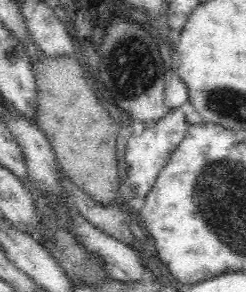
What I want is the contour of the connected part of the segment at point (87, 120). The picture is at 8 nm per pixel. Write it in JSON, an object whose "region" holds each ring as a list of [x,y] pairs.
{"region":[[[40,56],[32,64],[37,82],[37,116],[35,123],[45,133],[48,143],[54,150],[57,162],[66,174],[67,179],[74,182],[85,194],[88,194],[100,206],[121,205],[120,186],[122,179],[118,176],[118,160],[116,155],[116,139],[119,124],[110,119],[106,109],[98,102],[96,93],[86,84],[84,71],[74,56],[50,58]]]}

